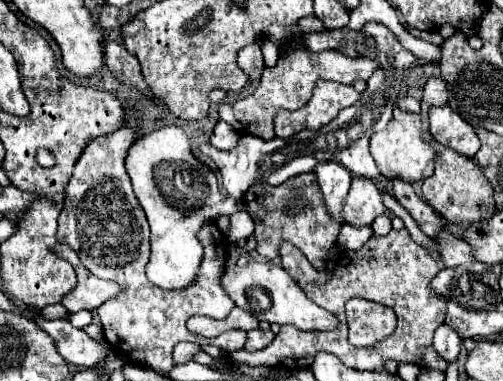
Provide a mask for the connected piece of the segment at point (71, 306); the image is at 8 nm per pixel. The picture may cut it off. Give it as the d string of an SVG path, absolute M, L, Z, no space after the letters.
M57 243L57 245L53 247L53 251L55 251L57 255L61 255L61 259L69 261L69 263L73 265L75 273L77 273L77 285L75 285L75 289L69 291L69 293L61 299L61 305L63 305L69 313L77 313L77 311L81 311L81 309L93 311L93 309L97 309L101 303L105 303L109 297L113 297L113 295L117 295L117 293L121 291L121 287L119 287L117 283L113 283L113 281L103 281L103 279L95 277L93 273L89 273L89 271L81 265L77 253L75 253L73 249L69 249L69 245Z

